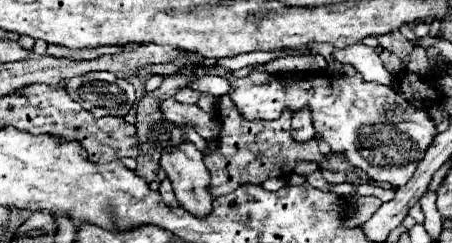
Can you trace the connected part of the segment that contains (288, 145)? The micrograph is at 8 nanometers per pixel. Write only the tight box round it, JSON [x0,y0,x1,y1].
[206,95,356,197]

